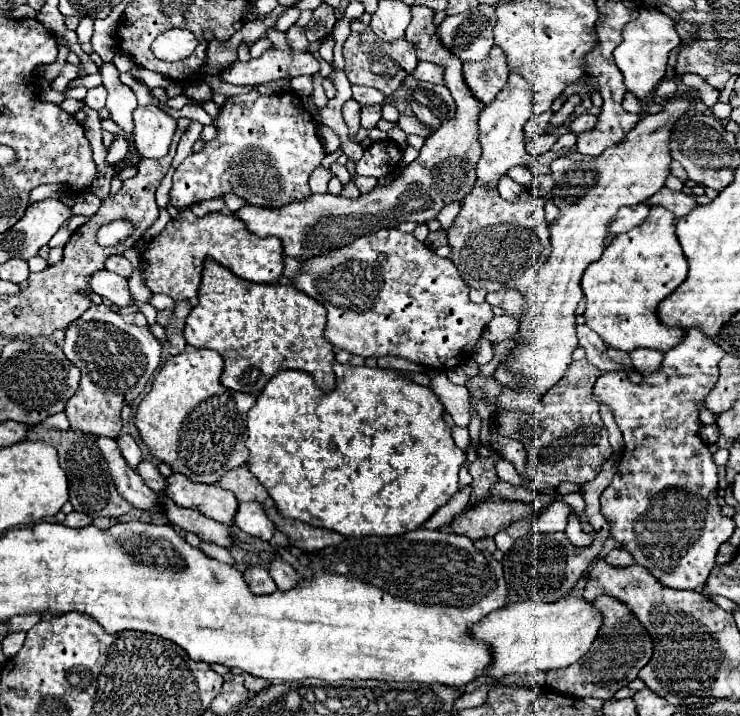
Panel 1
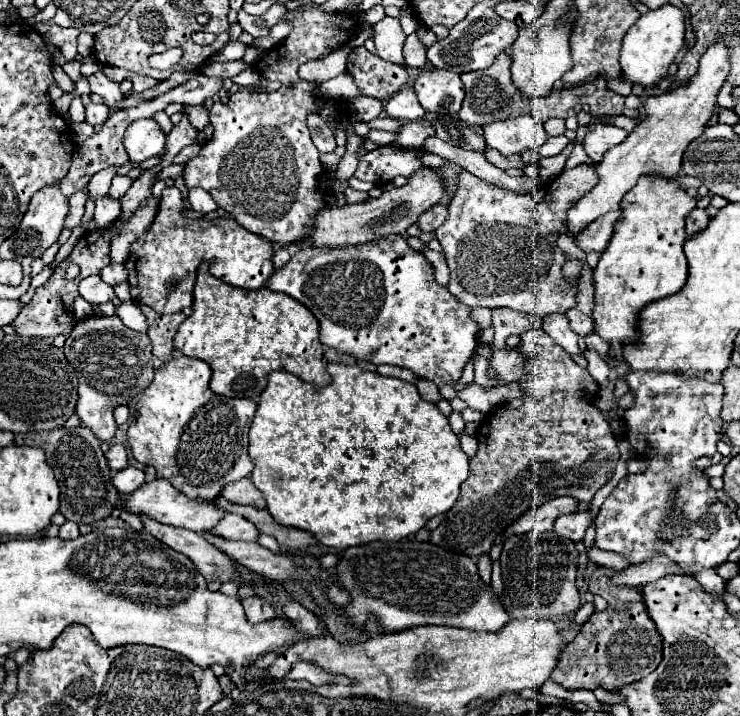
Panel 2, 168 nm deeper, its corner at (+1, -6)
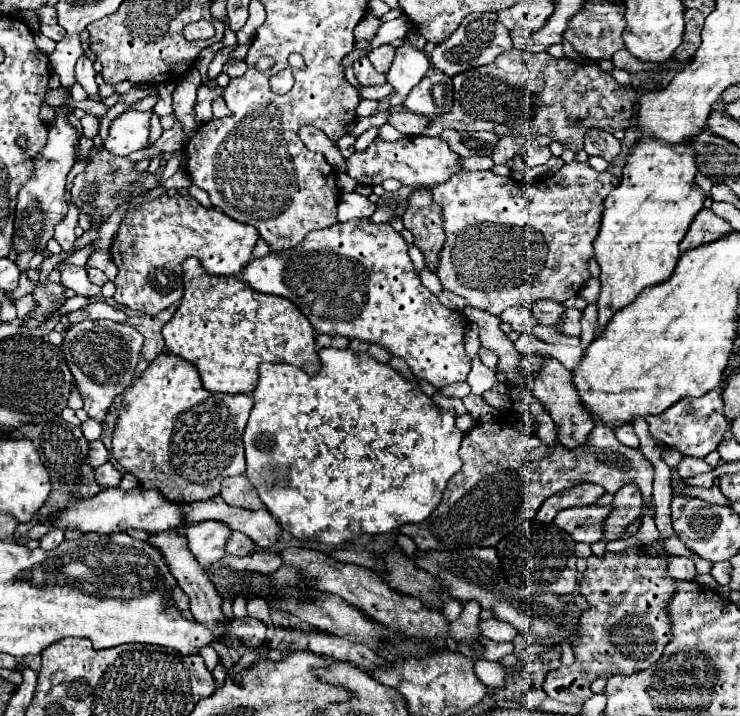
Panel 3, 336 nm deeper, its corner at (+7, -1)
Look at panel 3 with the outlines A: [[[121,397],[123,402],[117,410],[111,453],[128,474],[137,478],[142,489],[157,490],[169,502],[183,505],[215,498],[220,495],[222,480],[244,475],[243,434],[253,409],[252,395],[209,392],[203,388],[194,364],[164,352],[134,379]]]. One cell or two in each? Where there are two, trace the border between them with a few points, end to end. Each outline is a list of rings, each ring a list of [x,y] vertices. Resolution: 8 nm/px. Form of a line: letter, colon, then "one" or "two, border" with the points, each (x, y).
A: one

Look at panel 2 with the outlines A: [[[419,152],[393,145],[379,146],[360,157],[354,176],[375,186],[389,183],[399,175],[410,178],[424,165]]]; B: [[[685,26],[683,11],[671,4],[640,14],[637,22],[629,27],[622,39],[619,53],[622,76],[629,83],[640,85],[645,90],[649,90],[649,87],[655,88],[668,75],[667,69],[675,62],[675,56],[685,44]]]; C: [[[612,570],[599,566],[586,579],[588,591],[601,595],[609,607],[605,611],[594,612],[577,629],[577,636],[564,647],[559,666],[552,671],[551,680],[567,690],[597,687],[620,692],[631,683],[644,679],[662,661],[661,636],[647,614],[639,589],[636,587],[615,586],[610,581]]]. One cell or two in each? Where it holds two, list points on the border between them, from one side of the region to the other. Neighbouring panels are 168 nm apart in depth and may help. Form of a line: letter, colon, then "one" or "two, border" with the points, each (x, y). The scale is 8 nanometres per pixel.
A: one
B: one
C: one

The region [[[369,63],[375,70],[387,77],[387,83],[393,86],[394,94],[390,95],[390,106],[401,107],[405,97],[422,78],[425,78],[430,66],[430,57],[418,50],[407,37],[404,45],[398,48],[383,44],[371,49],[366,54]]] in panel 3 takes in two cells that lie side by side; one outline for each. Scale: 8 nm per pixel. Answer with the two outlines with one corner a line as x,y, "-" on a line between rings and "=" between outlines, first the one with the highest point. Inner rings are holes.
407,37
404,38
404,45
395,47
395,58
386,74
387,83
394,89
394,94
389,97
390,106
403,105
409,91
425,78
430,64
430,57
418,50
=
383,44
377,49
369,50
366,57
369,63
375,67
377,72
386,75
395,58
395,47
391,44

